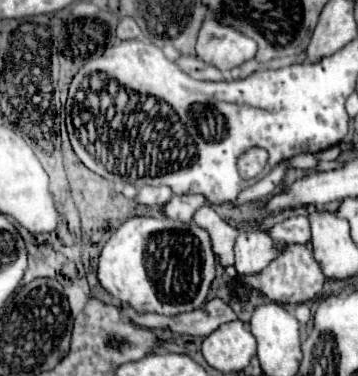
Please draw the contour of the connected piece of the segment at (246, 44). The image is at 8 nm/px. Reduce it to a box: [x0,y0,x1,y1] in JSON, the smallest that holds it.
[195,18,257,72]

